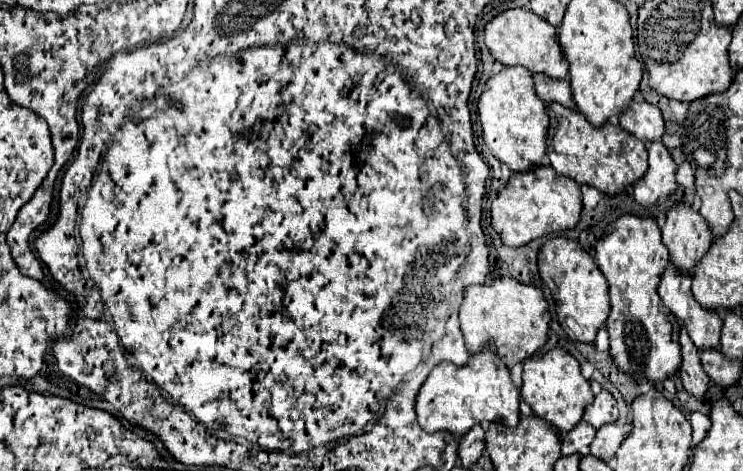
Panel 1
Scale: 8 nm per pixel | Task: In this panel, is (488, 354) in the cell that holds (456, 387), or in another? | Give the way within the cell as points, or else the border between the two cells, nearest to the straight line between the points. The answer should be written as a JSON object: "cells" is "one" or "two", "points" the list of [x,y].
{"cells":"one","points":[[459,389],[480,376]]}

